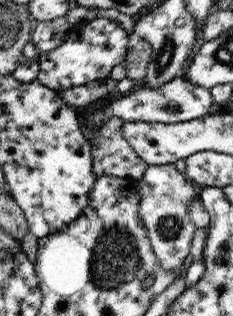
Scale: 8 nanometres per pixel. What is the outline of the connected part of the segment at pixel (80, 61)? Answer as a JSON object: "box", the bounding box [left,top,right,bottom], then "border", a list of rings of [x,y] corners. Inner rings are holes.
{"box":[37,17,131,92],"border":[[[97,17],[77,26],[70,26],[66,29],[64,37],[65,42],[59,48],[40,53],[38,57],[37,80],[56,92],[108,78],[111,70],[126,60],[129,40],[131,40],[123,24],[105,17]]]}

